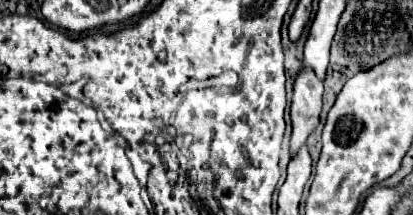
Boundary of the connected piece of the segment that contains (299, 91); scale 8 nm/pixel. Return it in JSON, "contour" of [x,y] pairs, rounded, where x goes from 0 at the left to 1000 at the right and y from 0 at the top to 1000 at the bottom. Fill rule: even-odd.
{"contour":[[[734,307],[709,381],[705,716],[714,716],[714,698],[724,698],[724,679],[734,679],[743,633],[772,577],[777,437],[782,437],[782,381],[763,353],[758,316]]]}

